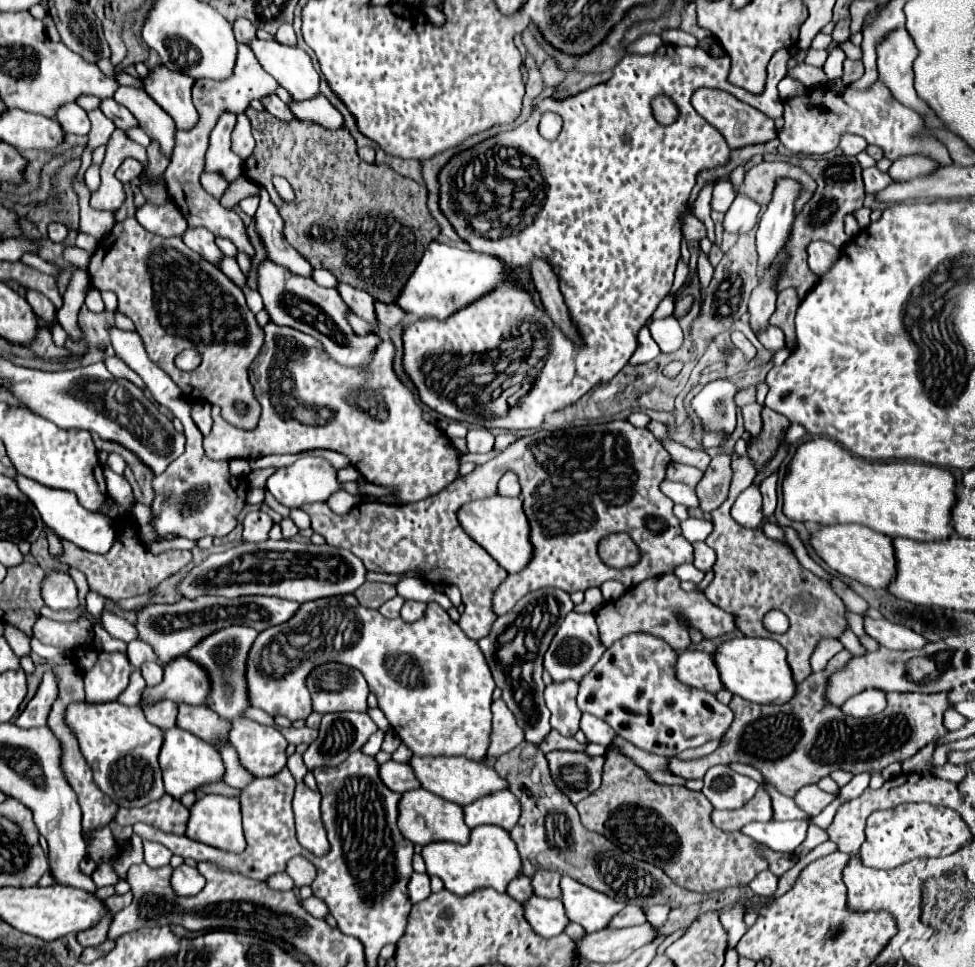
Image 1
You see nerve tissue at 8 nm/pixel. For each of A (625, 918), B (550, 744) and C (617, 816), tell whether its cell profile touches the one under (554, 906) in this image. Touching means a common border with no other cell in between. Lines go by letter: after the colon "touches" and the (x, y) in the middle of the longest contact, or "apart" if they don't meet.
A: apart
B: apart
C: apart

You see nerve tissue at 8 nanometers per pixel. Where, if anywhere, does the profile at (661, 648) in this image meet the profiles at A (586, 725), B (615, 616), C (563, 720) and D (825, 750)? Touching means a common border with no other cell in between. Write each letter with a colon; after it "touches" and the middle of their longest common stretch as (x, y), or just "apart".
A: touches (601, 719)
B: touches (650, 635)
C: touches (576, 700)
D: touches (732, 721)

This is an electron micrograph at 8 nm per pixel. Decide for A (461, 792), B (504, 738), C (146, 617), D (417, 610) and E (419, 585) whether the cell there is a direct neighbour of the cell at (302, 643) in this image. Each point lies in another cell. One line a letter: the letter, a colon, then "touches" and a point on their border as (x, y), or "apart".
A: touches (448, 755)
B: touches (491, 728)
C: touches (284, 622)
D: touches (414, 621)
E: touches (438, 605)

